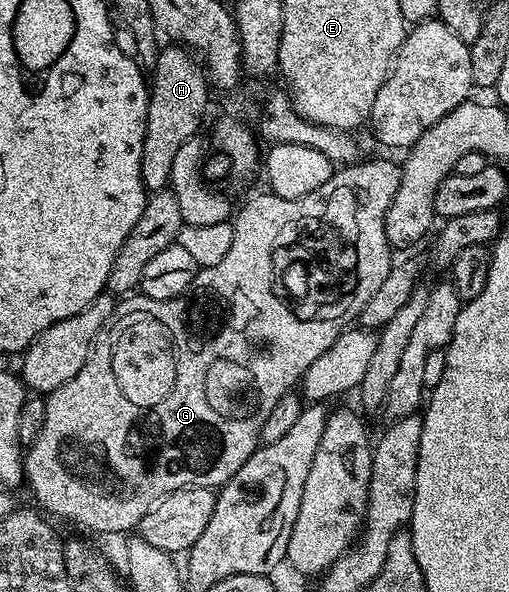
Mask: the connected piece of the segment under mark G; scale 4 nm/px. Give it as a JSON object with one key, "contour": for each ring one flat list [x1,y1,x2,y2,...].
{"contour":[[365,160,349,162,338,167,333,176,319,186,319,190,311,190,303,198,279,198,272,192,262,191,262,196,253,196,241,209,236,209,232,217,233,237,227,254,215,262,215,266,207,266,195,274,191,282,187,299,176,296,170,300,156,300,140,294,130,295,116,305,108,322,97,331,93,339,93,349,89,351,87,362,71,382,63,382,55,391,44,397,45,417,43,430,39,430,39,438,28,445,24,453,25,480,27,488,42,504,50,517,62,516,83,528,93,532,125,532,128,528,136,529,141,523,143,514,147,514,167,494,184,488,220,489,227,483,251,458,253,451,259,446,261,427,267,422,267,414,275,407,279,398,290,395,289,388,298,383,305,371,360,317,363,306,383,286,389,269,393,267,394,257,389,257,391,246,385,233,387,206,391,206,391,198,395,198,395,190,399,190,399,182,403,175,400,163,393,160]]}

